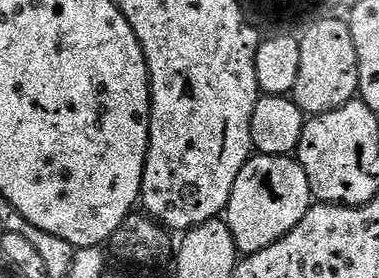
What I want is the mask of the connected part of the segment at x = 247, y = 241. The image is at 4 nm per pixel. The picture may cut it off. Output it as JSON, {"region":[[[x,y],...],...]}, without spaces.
{"region":[[[251,154],[249,161],[240,169],[240,177],[236,177],[236,185],[232,185],[232,197],[228,201],[224,212],[224,221],[232,233],[232,241],[236,241],[239,252],[243,256],[260,253],[260,249],[268,249],[276,241],[280,241],[308,213],[312,205],[312,196],[308,177],[304,177],[304,169],[297,158],[289,155],[260,155]]]}

